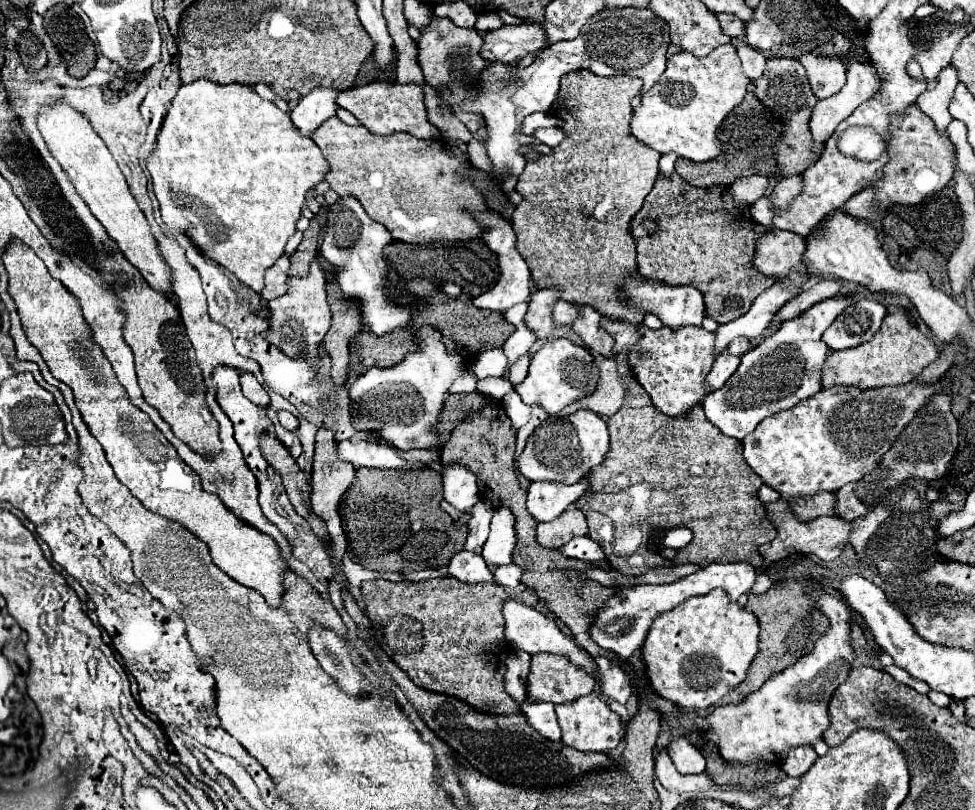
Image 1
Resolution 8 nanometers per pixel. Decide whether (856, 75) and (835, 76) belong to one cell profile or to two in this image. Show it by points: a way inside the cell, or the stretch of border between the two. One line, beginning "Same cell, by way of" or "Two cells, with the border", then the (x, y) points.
Two cells, with the border (818, 99), (830, 98), (841, 91), (841, 88), (846, 84), (846, 69)

